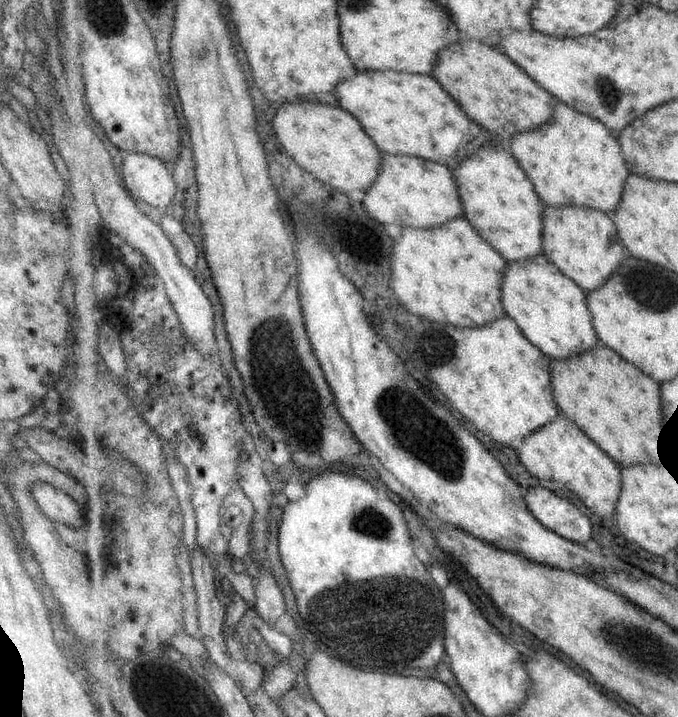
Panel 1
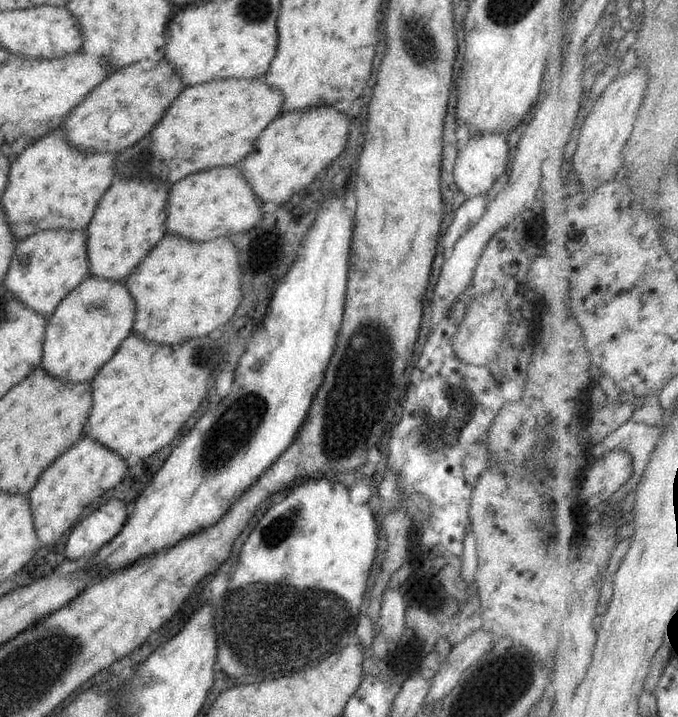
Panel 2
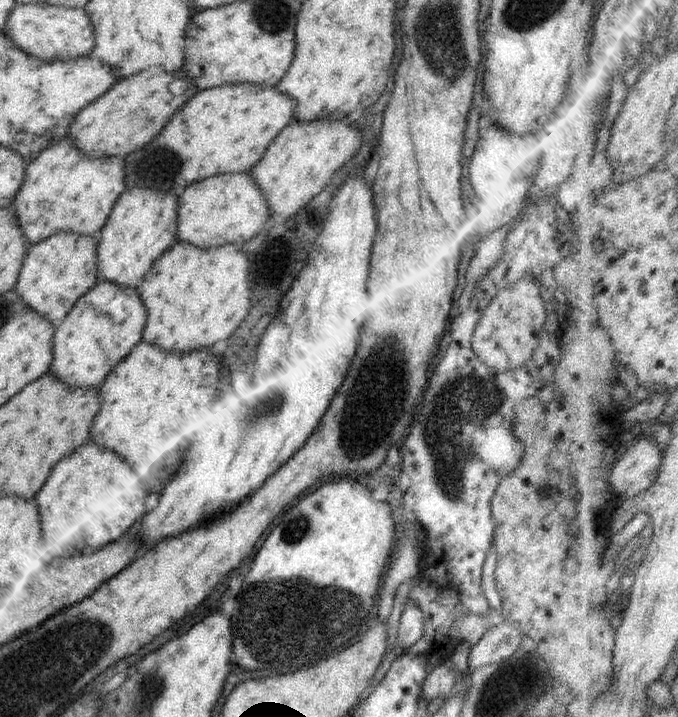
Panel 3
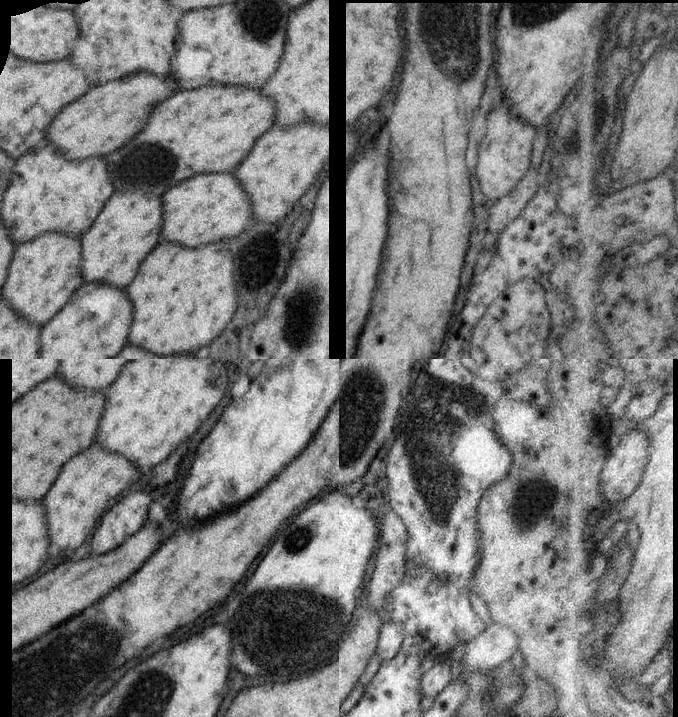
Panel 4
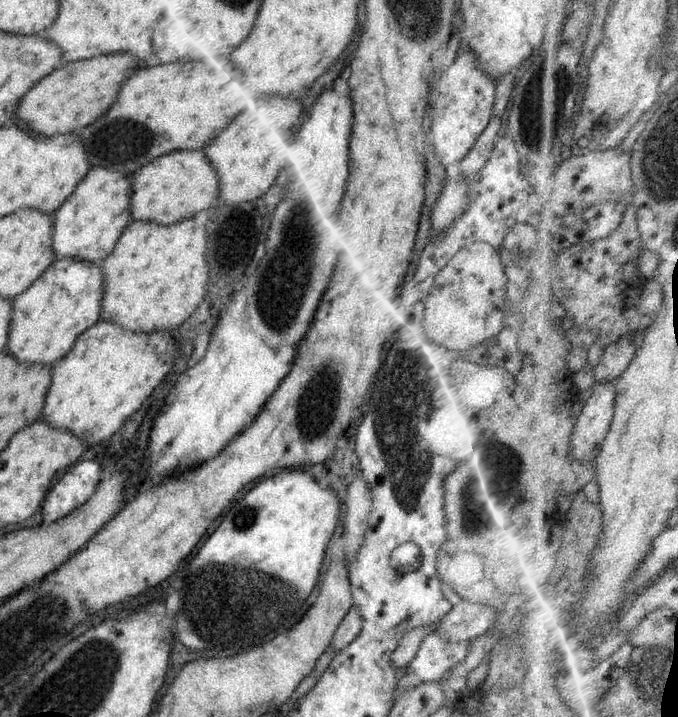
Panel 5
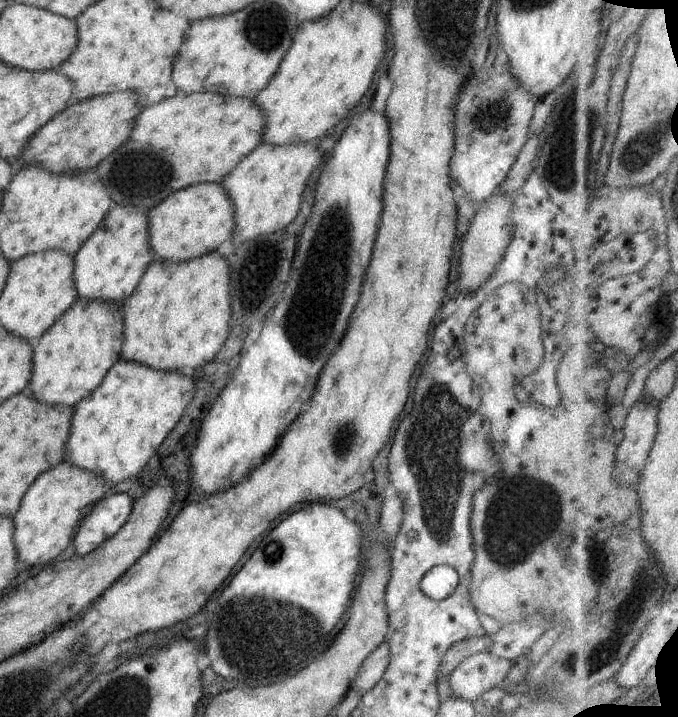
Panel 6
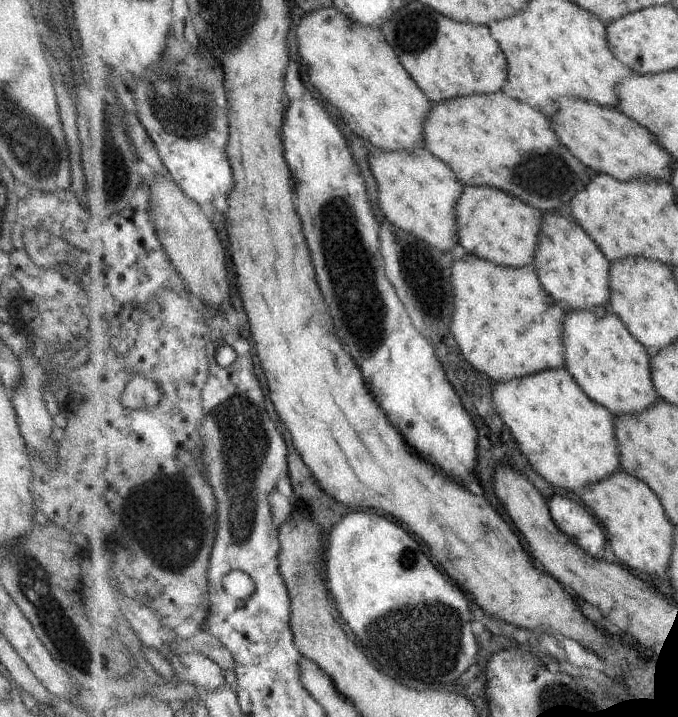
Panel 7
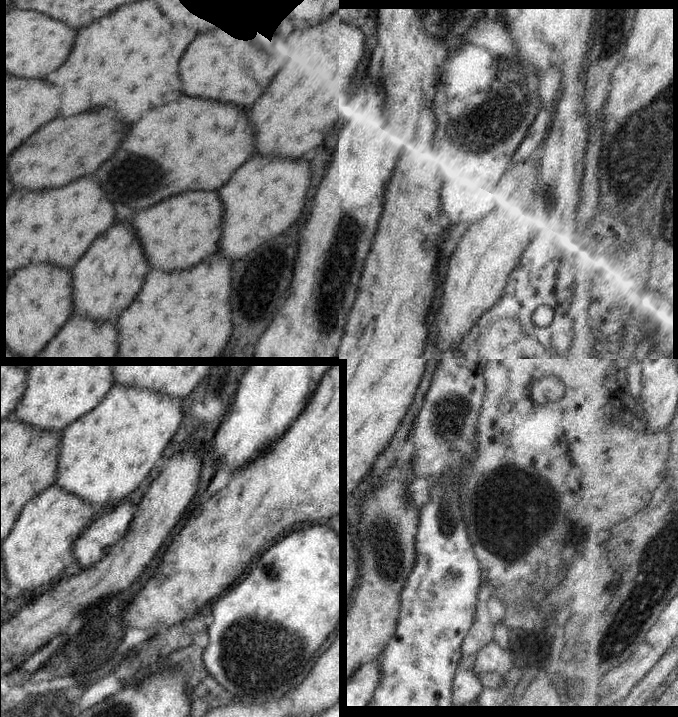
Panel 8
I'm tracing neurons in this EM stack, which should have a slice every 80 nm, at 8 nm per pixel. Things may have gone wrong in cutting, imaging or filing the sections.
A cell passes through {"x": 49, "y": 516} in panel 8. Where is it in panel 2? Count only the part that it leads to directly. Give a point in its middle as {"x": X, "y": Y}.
{"x": 86, "y": 471}

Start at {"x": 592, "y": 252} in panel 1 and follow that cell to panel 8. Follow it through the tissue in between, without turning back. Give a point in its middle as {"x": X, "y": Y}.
{"x": 37, "y": 300}

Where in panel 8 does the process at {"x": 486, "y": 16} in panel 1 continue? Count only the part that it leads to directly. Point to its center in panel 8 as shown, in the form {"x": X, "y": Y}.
{"x": 127, "y": 60}

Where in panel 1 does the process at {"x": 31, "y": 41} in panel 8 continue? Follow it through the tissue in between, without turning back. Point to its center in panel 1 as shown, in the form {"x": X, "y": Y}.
{"x": 568, "y": 12}

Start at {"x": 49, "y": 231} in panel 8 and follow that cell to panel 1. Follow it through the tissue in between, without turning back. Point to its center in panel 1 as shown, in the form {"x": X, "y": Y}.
{"x": 574, "y": 161}

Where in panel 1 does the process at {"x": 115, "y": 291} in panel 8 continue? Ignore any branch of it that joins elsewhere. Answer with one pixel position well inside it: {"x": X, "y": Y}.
{"x": 500, "y": 203}

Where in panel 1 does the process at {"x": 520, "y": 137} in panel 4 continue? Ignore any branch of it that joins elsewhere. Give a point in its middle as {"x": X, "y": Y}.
{"x": 145, "y": 177}

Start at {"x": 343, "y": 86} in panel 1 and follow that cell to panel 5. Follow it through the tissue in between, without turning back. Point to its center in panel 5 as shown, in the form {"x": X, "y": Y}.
{"x": 179, "y": 107}

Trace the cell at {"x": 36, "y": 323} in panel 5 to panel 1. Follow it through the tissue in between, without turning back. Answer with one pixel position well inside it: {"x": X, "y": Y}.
{"x": 552, "y": 310}

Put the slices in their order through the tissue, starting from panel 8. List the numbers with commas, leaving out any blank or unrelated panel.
8, 7, 6, 5, 4, 3, 2, 1

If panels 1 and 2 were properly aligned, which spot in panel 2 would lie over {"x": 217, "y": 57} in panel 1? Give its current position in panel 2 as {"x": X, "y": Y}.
{"x": 408, "y": 51}

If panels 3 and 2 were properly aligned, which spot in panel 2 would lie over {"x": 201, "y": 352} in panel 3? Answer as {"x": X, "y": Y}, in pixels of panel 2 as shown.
{"x": 184, "y": 351}

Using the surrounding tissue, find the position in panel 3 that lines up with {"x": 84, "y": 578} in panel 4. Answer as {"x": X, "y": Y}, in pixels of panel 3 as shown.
{"x": 77, "y": 573}

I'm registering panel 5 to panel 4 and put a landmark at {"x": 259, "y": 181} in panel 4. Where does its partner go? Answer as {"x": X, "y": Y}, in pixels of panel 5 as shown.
{"x": 242, "y": 154}

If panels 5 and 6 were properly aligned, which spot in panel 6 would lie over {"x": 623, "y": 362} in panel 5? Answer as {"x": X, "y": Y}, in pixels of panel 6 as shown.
{"x": 662, "y": 393}

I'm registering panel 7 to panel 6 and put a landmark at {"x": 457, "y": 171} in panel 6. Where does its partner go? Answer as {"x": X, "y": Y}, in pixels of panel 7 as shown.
{"x": 220, "y": 171}

